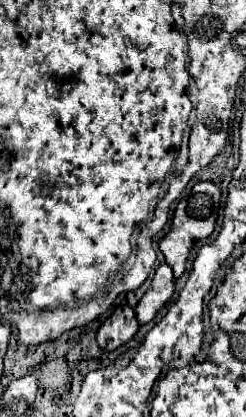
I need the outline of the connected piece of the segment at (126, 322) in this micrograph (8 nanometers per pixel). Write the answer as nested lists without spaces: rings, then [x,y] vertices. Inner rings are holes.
[[[129,305],[117,307],[111,317],[99,327],[97,331],[97,343],[105,351],[113,351],[127,343],[139,329],[135,311]]]

